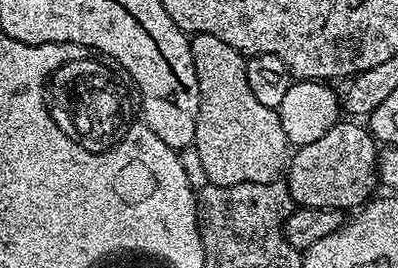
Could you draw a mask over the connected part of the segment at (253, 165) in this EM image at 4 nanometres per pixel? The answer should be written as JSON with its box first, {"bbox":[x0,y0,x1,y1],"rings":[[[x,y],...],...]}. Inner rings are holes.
{"bbox":[190,35,288,187],"rings":[[[211,35],[193,36],[190,48],[200,89],[200,109],[196,113],[192,146],[200,153],[207,180],[225,187],[275,182],[288,166],[284,125],[280,125],[275,108],[256,101],[248,85],[246,59],[242,52]]]}

